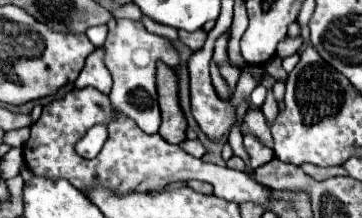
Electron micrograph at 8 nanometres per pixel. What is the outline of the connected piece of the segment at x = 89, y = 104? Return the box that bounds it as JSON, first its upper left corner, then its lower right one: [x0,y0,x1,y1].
[22,88,270,202]

